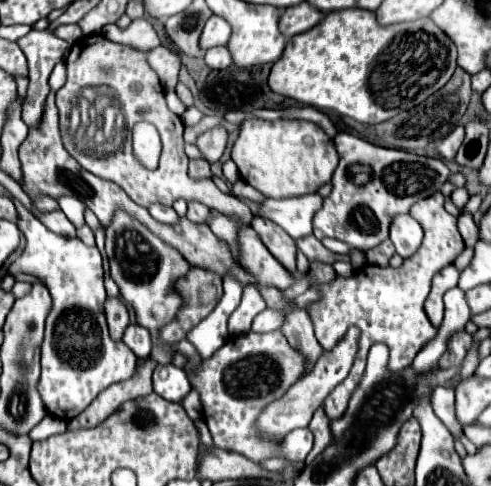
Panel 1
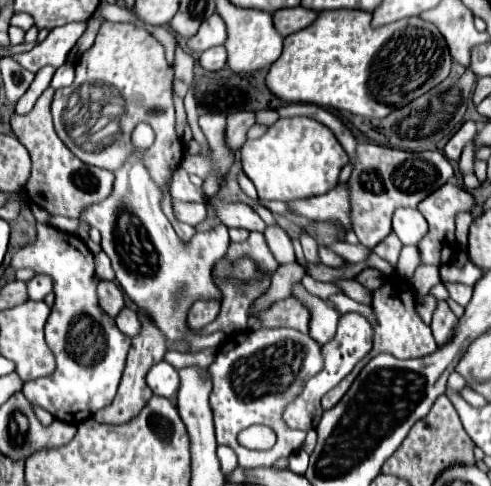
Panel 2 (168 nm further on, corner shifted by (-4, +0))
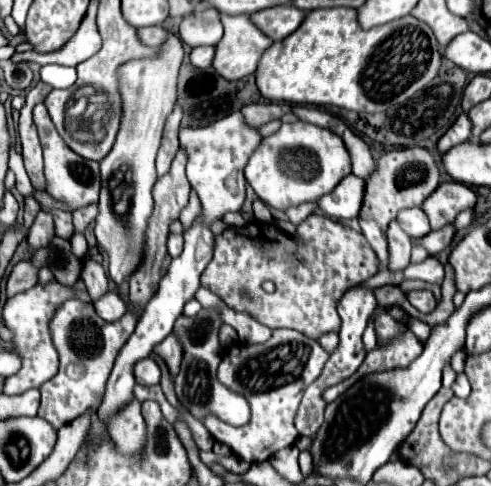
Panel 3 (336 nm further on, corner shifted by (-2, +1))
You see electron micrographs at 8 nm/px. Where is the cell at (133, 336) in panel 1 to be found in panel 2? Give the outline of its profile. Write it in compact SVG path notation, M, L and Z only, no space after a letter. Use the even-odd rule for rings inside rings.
M123 307L123 311L119 311L119 315L115 317L115 323L117 323L119 331L123 331L129 337L137 335L139 333L139 327L141 327L139 315L133 309L129 309L129 307Z

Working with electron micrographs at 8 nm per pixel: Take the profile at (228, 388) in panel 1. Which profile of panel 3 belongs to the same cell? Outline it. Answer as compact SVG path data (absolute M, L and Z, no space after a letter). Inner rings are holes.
M289 328L273 330L271 338L261 344L233 344L231 348L227 348L219 364L217 378L223 386L247 398L251 406L251 420L249 424L237 428L209 414L203 420L205 428L217 442L227 444L237 458L249 464L265 462L273 452L297 442L299 432L293 426L293 416L297 412L305 386L309 386L321 374L327 358L329 354L317 340Z

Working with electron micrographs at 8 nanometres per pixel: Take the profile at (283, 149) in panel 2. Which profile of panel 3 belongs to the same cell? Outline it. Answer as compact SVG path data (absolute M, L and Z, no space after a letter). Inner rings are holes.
M303 120L283 124L273 136L263 138L245 166L245 178L255 190L255 194L267 206L277 210L285 210L321 198L323 194L331 192L349 172L351 172L349 152L345 150L341 138L337 138L337 134L333 134L331 130L323 130ZM283 154L311 154L311 156L283 156Z

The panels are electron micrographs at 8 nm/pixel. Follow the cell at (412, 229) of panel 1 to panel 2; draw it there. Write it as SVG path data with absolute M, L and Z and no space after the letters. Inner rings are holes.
M397 209L393 215L393 231L403 245L417 245L427 233L427 221L417 209Z

